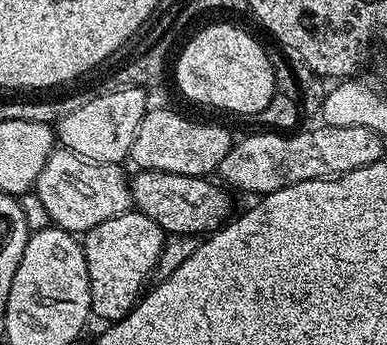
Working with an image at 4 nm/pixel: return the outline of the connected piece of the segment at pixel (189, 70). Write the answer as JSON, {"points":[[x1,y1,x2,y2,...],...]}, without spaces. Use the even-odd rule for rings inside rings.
{"points":[[221,22,217,30,205,30,177,58,177,86,193,102,230,110,233,114,256,116,267,108,277,93,269,50,261,47,251,35,229,22]]}

